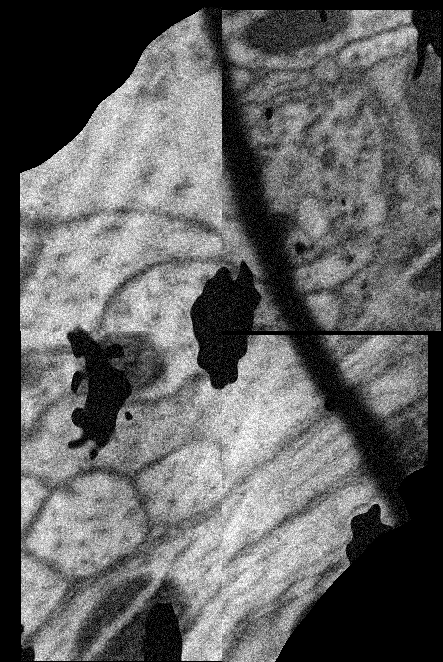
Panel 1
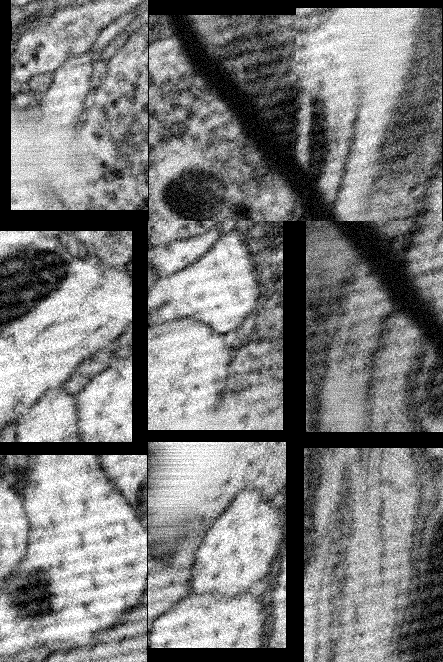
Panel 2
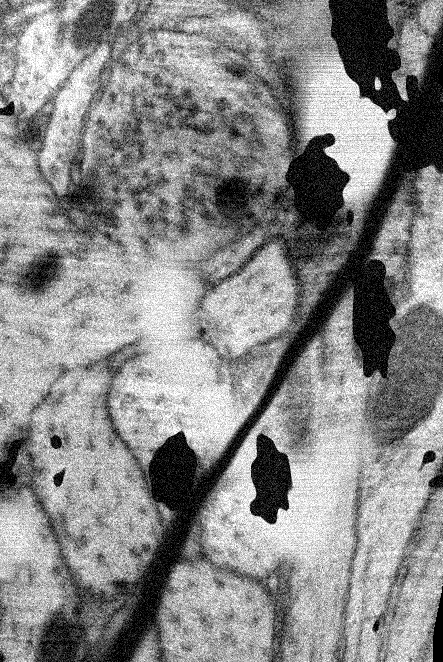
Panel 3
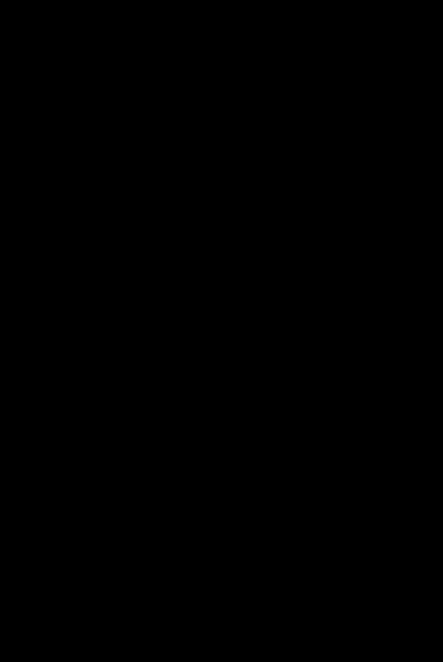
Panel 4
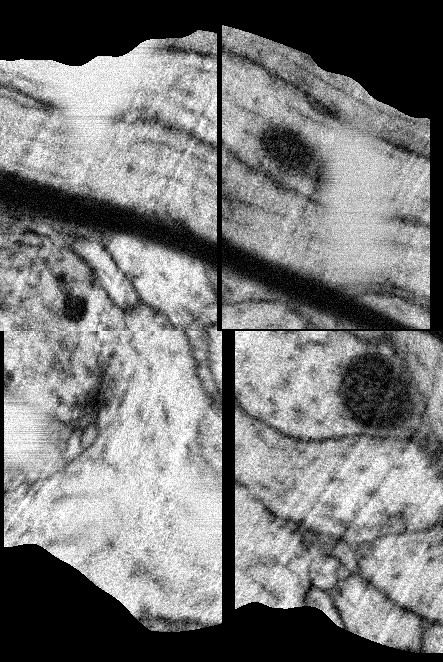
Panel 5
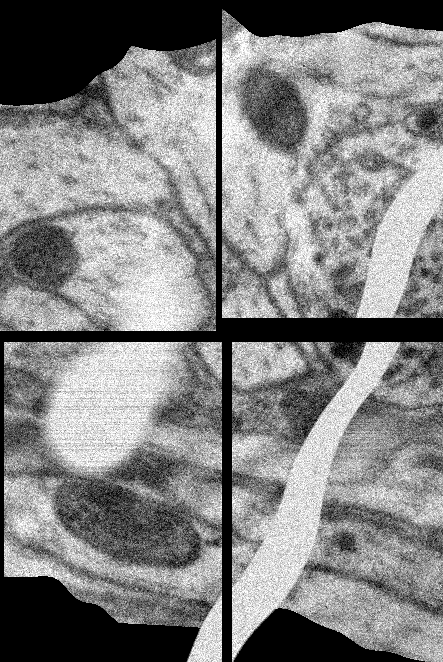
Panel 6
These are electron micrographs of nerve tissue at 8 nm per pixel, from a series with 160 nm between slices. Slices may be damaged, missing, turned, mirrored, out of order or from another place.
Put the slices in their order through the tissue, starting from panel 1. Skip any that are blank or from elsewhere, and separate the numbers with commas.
1, 5, 3, 6, 2

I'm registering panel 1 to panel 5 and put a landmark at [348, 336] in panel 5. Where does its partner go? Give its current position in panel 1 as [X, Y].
[174, 381]

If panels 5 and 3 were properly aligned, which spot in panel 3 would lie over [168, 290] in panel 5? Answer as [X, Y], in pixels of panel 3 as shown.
[243, 301]

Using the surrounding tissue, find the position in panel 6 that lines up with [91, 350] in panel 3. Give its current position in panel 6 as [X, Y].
[205, 205]

